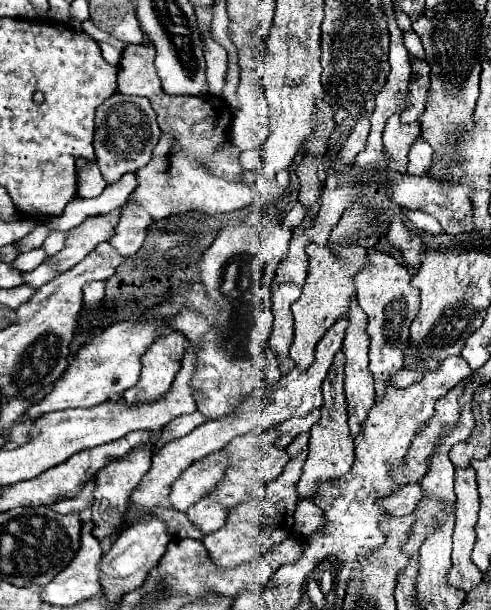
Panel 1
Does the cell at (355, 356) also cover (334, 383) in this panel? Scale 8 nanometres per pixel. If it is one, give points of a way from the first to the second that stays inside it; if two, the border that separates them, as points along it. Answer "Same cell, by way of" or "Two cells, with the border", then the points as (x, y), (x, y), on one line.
Two cells, with the border (342, 350), (346, 356), (346, 364), (344, 369), (344, 393), (346, 396), (347, 403), (348, 425), (350, 428), (350, 433), (354, 438)

